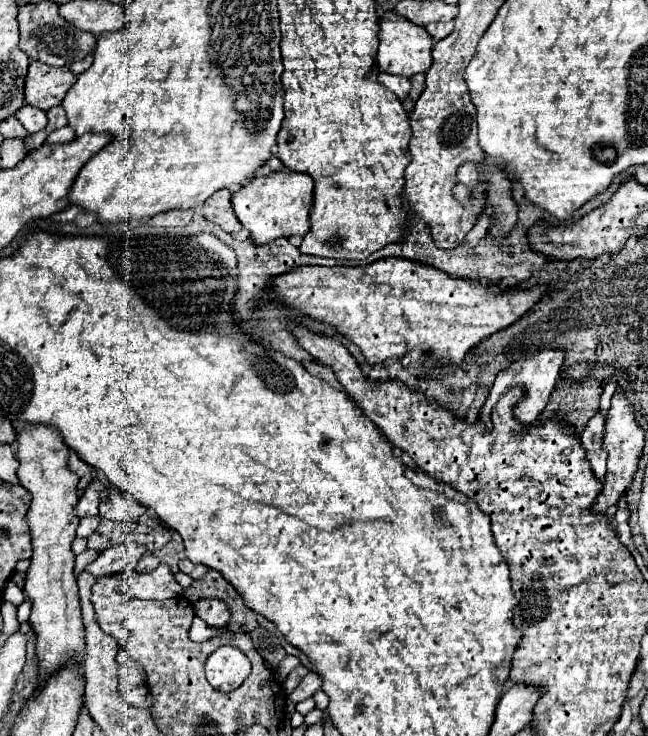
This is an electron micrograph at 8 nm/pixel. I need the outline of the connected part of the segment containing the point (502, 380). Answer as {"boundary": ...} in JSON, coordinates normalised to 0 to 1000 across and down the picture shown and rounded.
{"boundary":[[[838,476],[832,478],[829,484],[816,486],[816,489],[801,489],[801,492],[792,492],[782,503],[770,505],[761,524],[758,524],[758,533],[742,554],[742,563],[739,563],[739,573],[745,579],[752,579],[752,584],[758,584],[758,560],[770,543],[773,535],[779,535],[782,530],[789,527],[804,527],[807,530],[807,538],[801,541],[801,546],[792,552],[792,568],[801,571],[807,579],[816,579],[829,571],[829,565],[838,560],[844,543],[847,543],[847,535],[853,533],[856,527],[856,519],[863,514],[863,500],[869,495],[869,476]]]}

